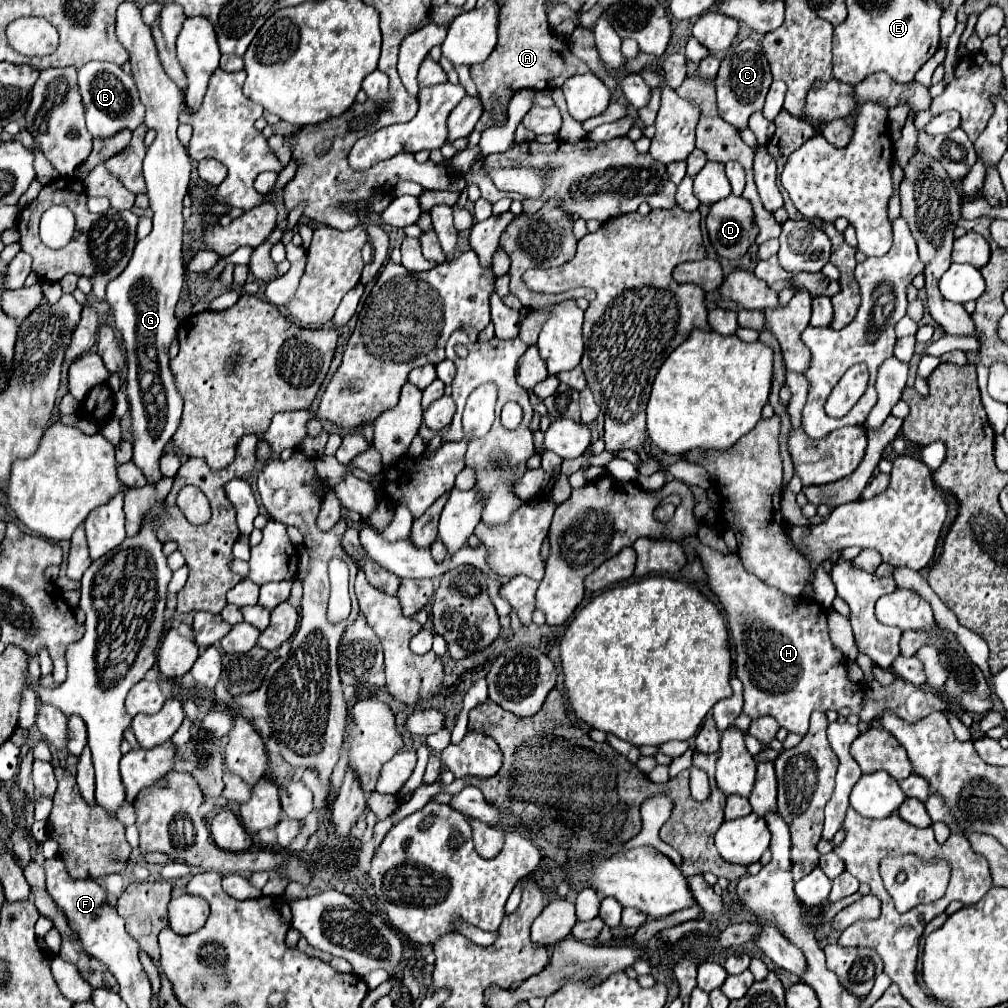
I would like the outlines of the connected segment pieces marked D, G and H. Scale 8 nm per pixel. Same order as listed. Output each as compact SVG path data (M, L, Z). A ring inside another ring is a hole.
M728 195L710 207L706 229L712 249L730 261L740 259L758 235L750 203L736 195Z
M124 1L116 11L118 41L126 47L132 65L132 77L136 81L140 101L146 109L144 125L156 131L154 143L147 149L143 161L143 175L148 187L150 209L154 211L154 227L148 237L136 243L134 255L128 267L108 285L106 295L114 311L116 327L122 333L126 347L126 395L132 415L132 461L144 473L148 485L156 485L162 479L160 457L166 443L178 429L184 399L176 389L174 375L170 371L168 347L176 339L178 321L174 315L184 283L182 267L182 199L188 193L190 181L190 157L186 147L176 137L178 113L182 107L180 89L164 73L158 51L152 39L150 27L142 21L140 9L132 1Z
M684 537L680 543L688 543L694 551L696 551L696 557L702 561L702 567L706 571L706 583L708 583L708 589L720 599L724 611L726 611L726 617L728 617L728 627L730 627L730 637L732 637L732 643L734 643L734 649L736 649L736 677L744 683L744 713L750 715L752 719L758 719L758 717L764 717L764 715L772 715L780 727L788 729L790 733L798 733L798 735L806 735L808 731L808 719L810 719L810 713L812 711L840 711L842 707L848 707L852 709L852 713L860 713L862 709L862 695L864 695L864 687L862 685L856 685L848 679L848 673L846 673L846 659L842 655L842 651L834 649L832 641L830 641L830 635L828 635L828 625L826 625L826 611L814 601L814 599L808 599L808 597L788 597L784 595L782 591L778 591L776 587L770 587L766 583L762 583L756 575L748 573L744 567L742 567L742 561L738 555L724 555L716 549L710 549L706 545L702 545L696 537Z

